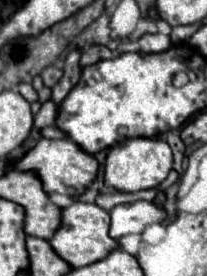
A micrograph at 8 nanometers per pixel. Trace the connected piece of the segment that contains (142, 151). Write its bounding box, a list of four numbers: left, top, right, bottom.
[104,138,172,192]

